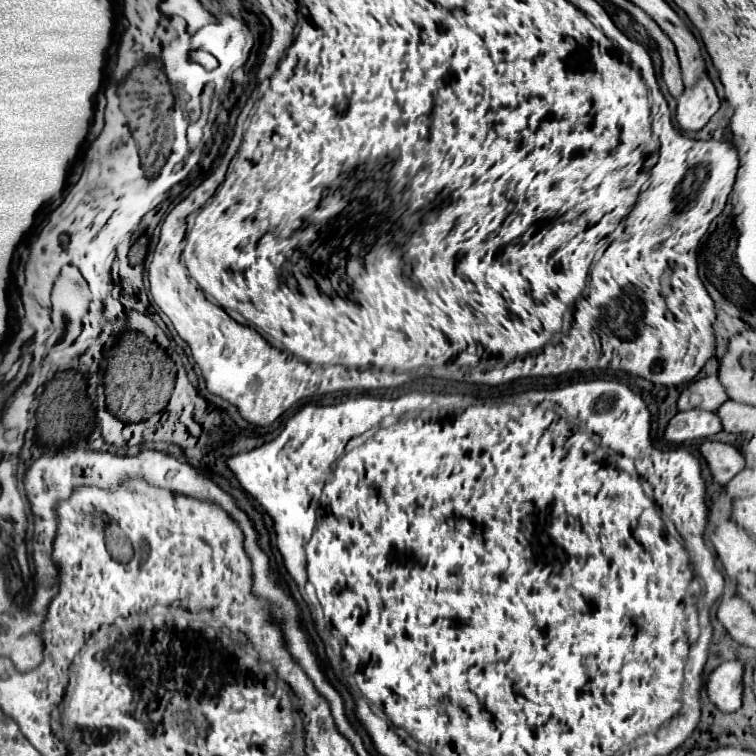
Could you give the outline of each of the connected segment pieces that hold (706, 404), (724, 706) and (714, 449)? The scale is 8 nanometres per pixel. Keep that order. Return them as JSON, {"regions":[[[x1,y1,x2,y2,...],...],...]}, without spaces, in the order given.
{"regions":[[[716,375,704,377,698,381,692,381,688,387,682,389,678,397,678,411,688,409,704,409,704,411,716,411,724,403,724,389,720,389,720,381]],[[726,661,714,669,706,679,706,693,712,705,724,713,734,713,742,705,742,665,740,661]],[[704,441,698,451,704,457,704,461,708,463,714,483,726,485,736,473,740,473,744,469,742,453,728,443]]]}

